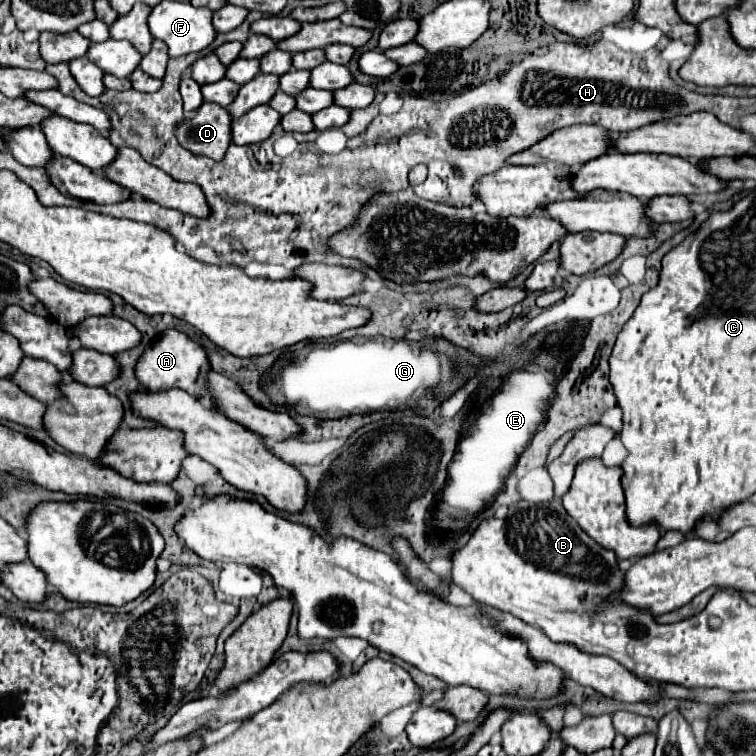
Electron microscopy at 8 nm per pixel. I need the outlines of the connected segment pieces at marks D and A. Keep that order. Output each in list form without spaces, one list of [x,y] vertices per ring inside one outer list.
[[[202,103],[192,119],[178,123],[176,139],[190,153],[220,161],[230,145],[230,121],[224,107]]]
[[[166,329],[162,333],[158,333],[156,341],[144,349],[144,353],[138,357],[138,363],[134,367],[136,379],[142,383],[142,387],[146,387],[150,391],[178,387],[198,399],[208,395],[206,383],[204,383],[208,369],[210,369],[210,365],[206,361],[206,351],[198,343],[190,341],[190,337],[178,329]]]

